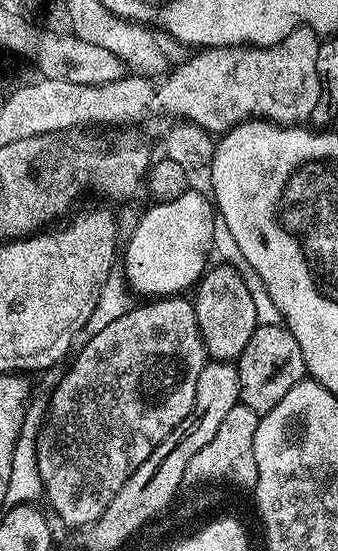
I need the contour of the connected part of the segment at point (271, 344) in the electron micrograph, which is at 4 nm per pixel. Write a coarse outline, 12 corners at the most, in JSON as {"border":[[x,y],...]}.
{"border":[[260,325],[237,359],[239,401],[268,414],[304,381],[301,344]]}

